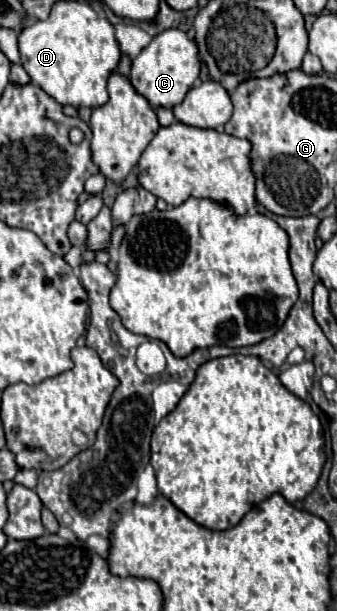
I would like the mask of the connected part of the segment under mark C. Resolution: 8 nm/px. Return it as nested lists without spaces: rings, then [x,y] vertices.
[[[166,29],[160,35],[156,35],[152,43],[146,49],[142,49],[140,55],[132,61],[130,83],[142,97],[148,99],[148,103],[154,109],[158,107],[172,109],[192,89],[192,85],[198,79],[198,73],[200,73],[200,61],[196,53],[196,43],[190,41],[184,31]]]

